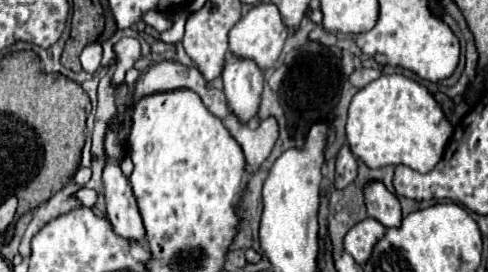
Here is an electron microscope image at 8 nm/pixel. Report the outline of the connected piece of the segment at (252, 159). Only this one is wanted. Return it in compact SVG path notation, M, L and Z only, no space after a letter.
M228 114L224 118L224 124L244 150L246 172L254 174L268 158L274 142L278 140L278 134L280 134L278 120L270 116L266 120L260 120L256 128L250 128L248 124L240 124L240 118L236 114Z

